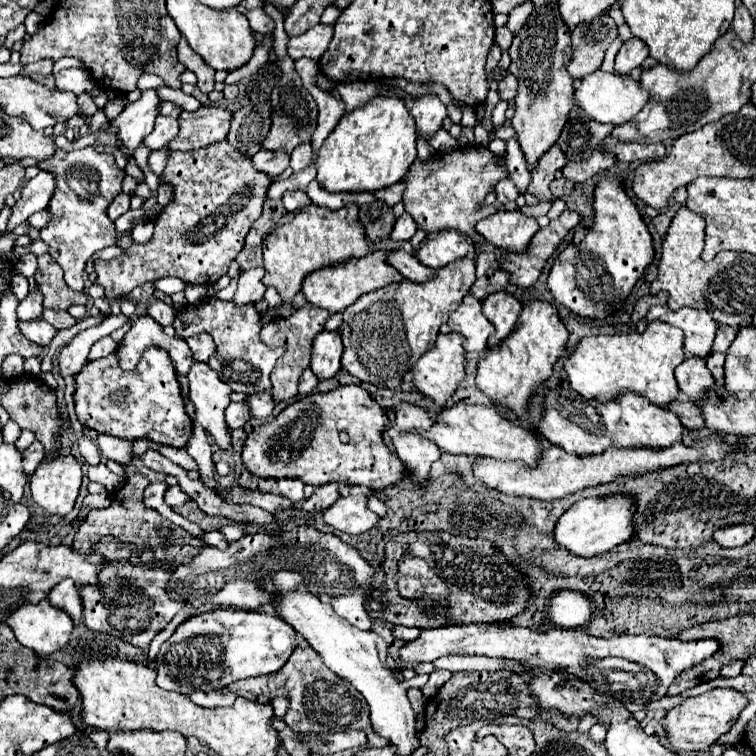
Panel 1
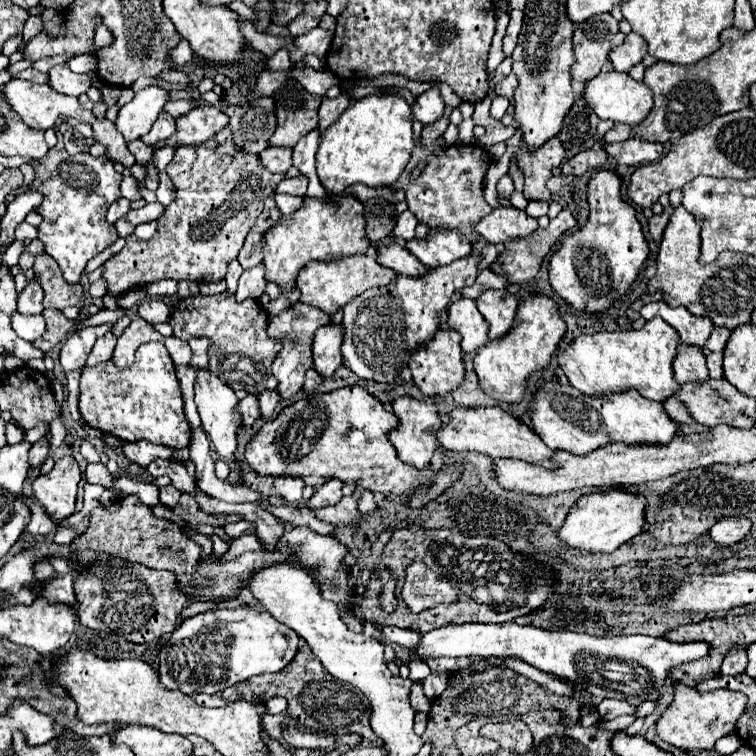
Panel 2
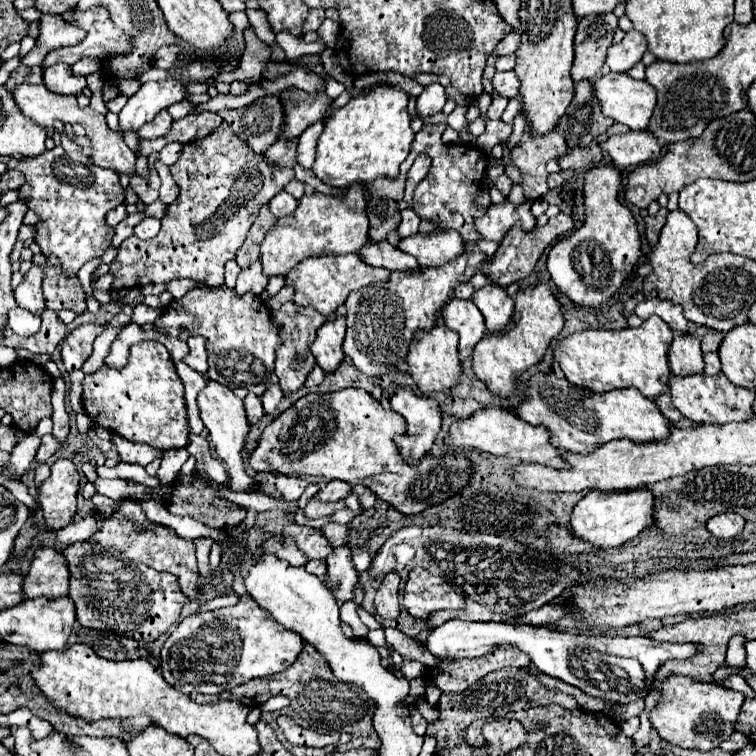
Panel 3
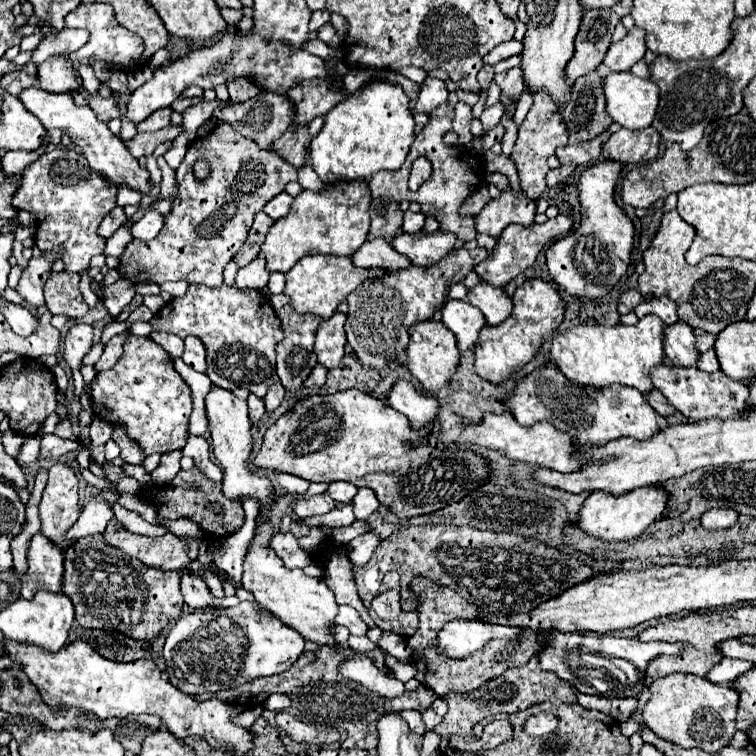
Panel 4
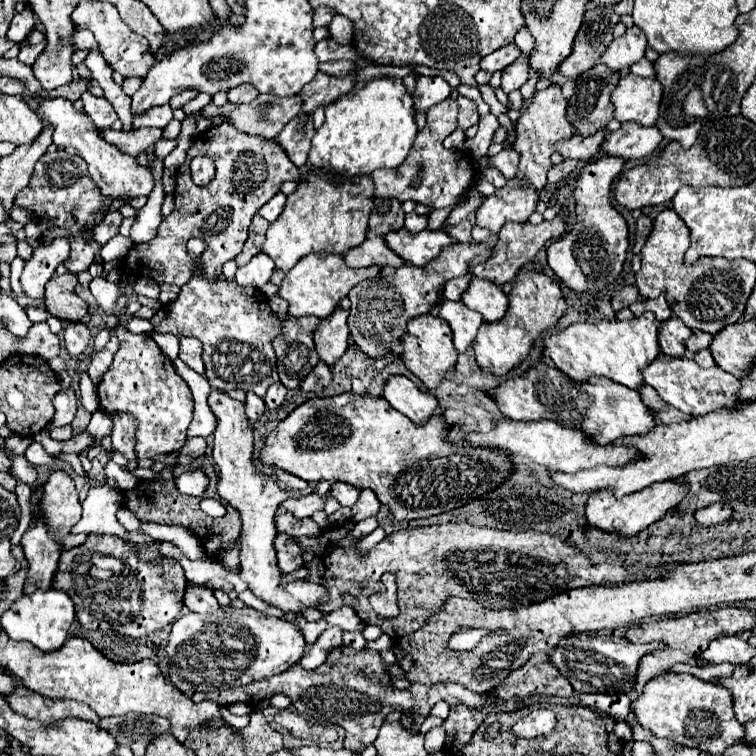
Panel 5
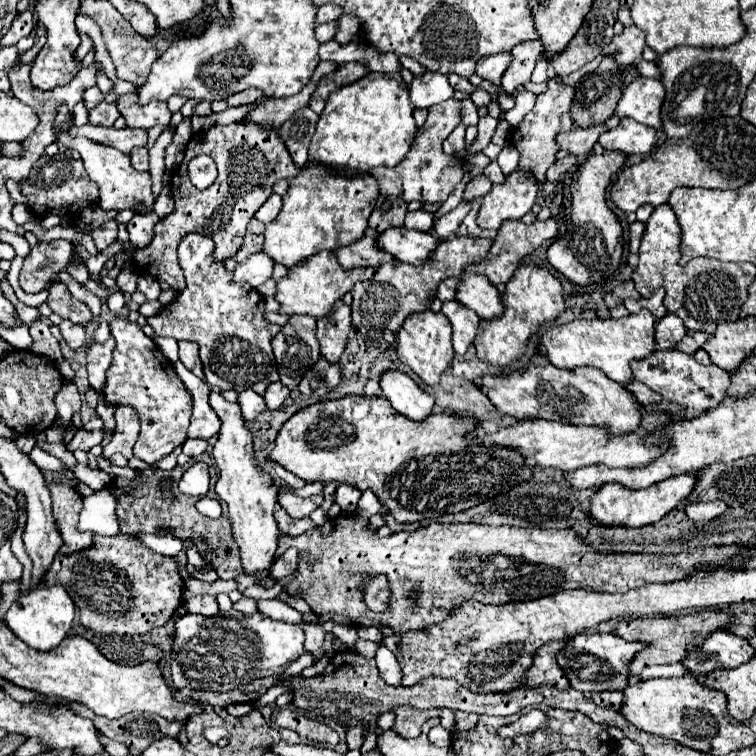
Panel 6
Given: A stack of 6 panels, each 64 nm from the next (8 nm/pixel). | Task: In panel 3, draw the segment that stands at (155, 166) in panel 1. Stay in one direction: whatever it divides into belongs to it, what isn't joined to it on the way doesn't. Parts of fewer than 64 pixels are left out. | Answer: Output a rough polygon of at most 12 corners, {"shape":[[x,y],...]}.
{"shape":[[168,144],[160,150],[158,160],[170,166],[178,160],[182,144]]}

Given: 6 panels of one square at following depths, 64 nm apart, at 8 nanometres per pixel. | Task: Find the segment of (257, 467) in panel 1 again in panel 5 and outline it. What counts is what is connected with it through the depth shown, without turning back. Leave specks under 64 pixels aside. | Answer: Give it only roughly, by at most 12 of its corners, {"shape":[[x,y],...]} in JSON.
{"shape":[[382,396],[294,408],[260,462],[370,488],[396,520],[500,486],[502,450],[452,446]]}

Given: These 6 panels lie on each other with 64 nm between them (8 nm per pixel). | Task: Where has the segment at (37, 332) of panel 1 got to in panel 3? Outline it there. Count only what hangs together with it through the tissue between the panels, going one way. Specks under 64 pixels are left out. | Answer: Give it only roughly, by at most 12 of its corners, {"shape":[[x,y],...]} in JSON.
{"shape":[[14,308],[8,326],[22,338],[40,330],[42,318]]}

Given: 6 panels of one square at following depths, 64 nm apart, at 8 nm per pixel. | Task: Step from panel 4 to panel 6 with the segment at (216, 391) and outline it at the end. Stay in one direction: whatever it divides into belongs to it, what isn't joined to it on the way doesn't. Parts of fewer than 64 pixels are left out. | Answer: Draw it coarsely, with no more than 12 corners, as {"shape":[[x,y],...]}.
{"shape":[[210,392],[212,450],[242,568],[270,570],[278,486],[254,460],[240,404]]}

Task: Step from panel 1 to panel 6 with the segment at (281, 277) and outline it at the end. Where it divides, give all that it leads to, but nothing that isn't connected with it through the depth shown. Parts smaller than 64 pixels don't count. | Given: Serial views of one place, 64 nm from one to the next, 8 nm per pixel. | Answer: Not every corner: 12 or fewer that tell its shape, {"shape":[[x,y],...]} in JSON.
{"shape":[[308,164],[264,252],[292,268],[354,244],[378,184]]}

